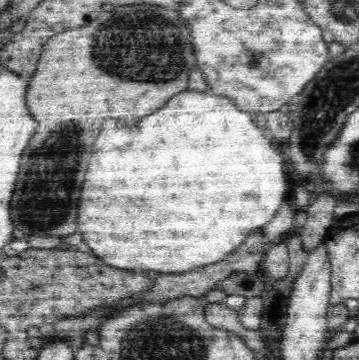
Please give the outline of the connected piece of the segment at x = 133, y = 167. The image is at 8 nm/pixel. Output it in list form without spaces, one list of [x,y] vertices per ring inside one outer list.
[[[187,89],[186,91],[177,93],[172,99],[165,102],[165,106],[158,108],[155,112],[149,113],[145,118],[137,120],[133,126],[125,126],[123,122],[119,120],[105,120],[103,126],[101,126],[101,132],[99,132],[99,138],[97,142],[93,144],[93,156],[89,160],[89,168],[87,168],[87,174],[85,174],[85,182],[83,182],[83,188],[81,188],[81,200],[79,200],[79,220],[77,220],[77,226],[79,226],[79,234],[82,236],[82,240],[88,244],[92,252],[97,255],[105,264],[109,266],[125,269],[131,268],[131,270],[139,271],[141,268],[145,270],[159,270],[159,272],[187,272],[187,270],[195,270],[195,268],[201,268],[201,266],[207,266],[207,264],[215,264],[215,262],[221,262],[225,260],[231,252],[235,252],[247,238],[249,238],[249,232],[253,232],[255,228],[261,228],[265,226],[269,220],[272,220],[277,209],[283,204],[283,200],[289,196],[287,194],[287,178],[285,178],[284,153],[281,147],[274,143],[274,141],[267,139],[264,132],[253,121],[252,113],[243,112],[230,98],[226,96],[213,95],[205,91],[192,91]]]

